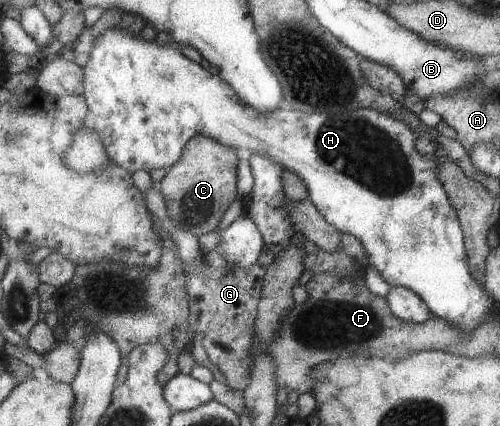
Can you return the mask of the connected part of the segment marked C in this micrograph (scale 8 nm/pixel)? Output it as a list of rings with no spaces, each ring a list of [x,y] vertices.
[[[201,133],[194,136],[184,146],[180,160],[167,169],[165,177],[157,184],[165,199],[169,219],[173,219],[173,225],[193,233],[197,238],[215,231],[215,227],[218,227],[217,219],[225,213],[227,205],[235,199],[237,163],[239,157],[235,155],[233,147],[223,145],[221,141]]]

